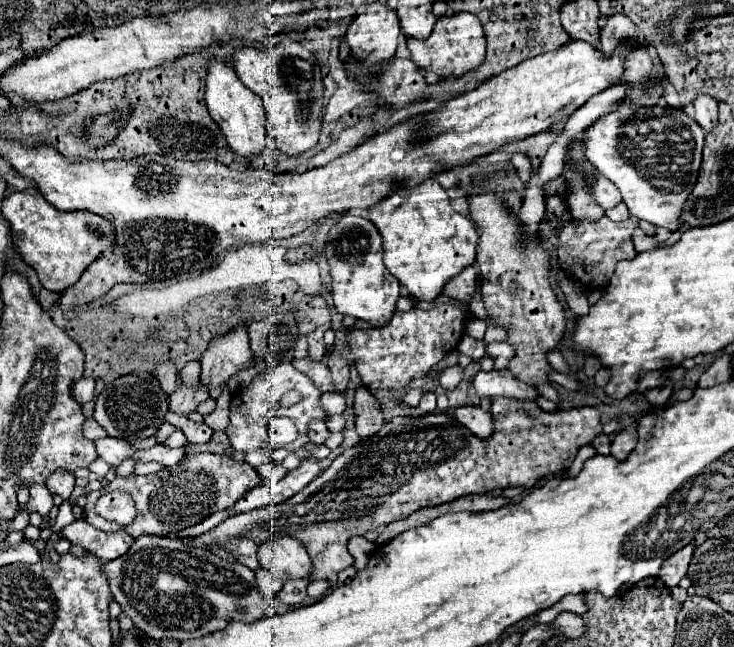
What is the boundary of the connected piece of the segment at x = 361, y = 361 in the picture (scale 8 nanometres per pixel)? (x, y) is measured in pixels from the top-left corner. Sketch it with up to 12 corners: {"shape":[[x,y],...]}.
{"shape":[[466,303],[348,331],[370,391],[402,391],[456,351]]}

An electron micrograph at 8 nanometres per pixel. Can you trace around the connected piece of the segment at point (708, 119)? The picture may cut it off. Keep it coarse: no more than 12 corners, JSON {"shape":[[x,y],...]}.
{"shape":[[708,95],[694,101],[696,123],[706,133],[718,123],[718,103]]}

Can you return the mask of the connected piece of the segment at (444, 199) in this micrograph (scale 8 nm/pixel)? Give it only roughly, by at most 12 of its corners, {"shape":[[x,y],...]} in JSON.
{"shape":[[434,179],[370,209],[386,269],[434,301],[476,263],[474,223]]}

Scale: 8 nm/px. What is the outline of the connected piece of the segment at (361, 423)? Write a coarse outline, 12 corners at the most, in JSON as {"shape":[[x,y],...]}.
{"shape":[[364,387],[354,397],[354,423],[362,439],[384,425],[380,403]]}

